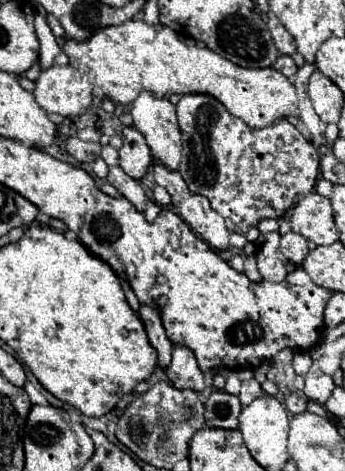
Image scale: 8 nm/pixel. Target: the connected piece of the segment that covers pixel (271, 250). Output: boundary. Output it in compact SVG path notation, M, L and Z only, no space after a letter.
M270 233L266 235L264 243L260 245L260 251L256 255L258 269L264 277L264 281L282 281L288 271L284 267L284 261L278 259L278 243L280 243L280 233Z

